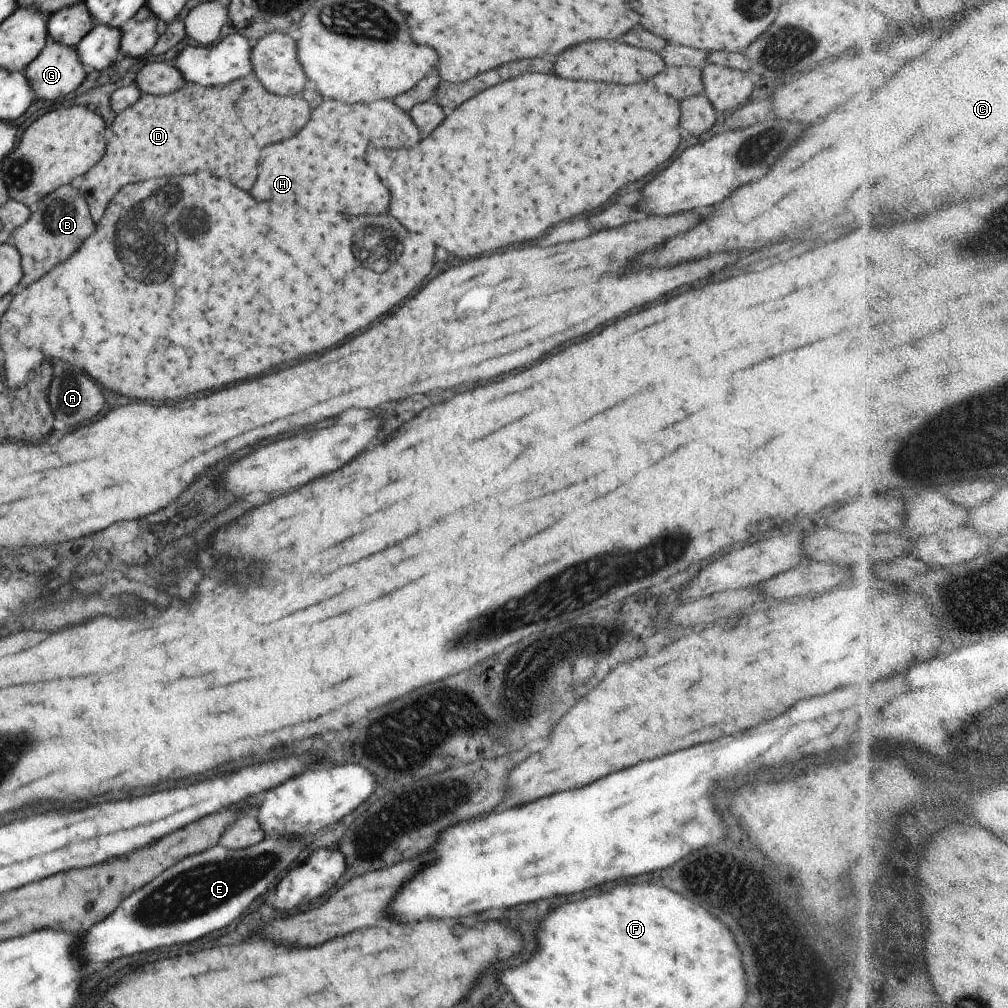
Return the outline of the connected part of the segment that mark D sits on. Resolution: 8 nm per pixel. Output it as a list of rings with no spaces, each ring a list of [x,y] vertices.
[[[254,73],[232,81],[226,86],[204,88],[204,86],[186,84],[184,88],[180,88],[178,92],[168,94],[168,96],[141,96],[136,104],[132,104],[130,108],[126,108],[124,112],[120,112],[116,116],[116,120],[108,132],[108,146],[104,156],[88,174],[80,177],[76,182],[76,187],[80,196],[83,196],[87,202],[95,223],[100,222],[112,196],[122,186],[126,186],[130,182],[138,182],[138,180],[180,176],[180,174],[188,174],[188,172],[212,172],[212,176],[224,174],[224,178],[228,178],[232,184],[236,184],[238,188],[248,192],[256,180],[256,160],[260,156],[260,148],[268,148],[268,144],[272,144],[272,140],[284,140],[284,136],[296,134],[298,130],[302,130],[306,126],[308,120],[310,120],[310,106],[302,96],[273,95],[264,88]]]

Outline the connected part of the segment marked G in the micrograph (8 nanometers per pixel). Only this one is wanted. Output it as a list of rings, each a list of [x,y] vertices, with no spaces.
[[[48,36],[45,47],[24,70],[36,98],[58,100],[74,92],[87,76],[75,47]]]

